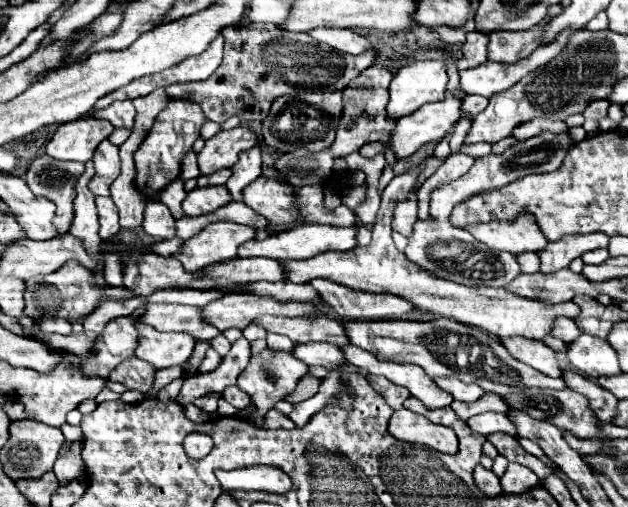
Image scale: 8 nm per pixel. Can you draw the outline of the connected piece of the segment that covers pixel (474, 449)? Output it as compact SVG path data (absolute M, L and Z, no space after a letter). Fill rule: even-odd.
M407 397L403 407L417 413L417 415L423 415L423 417L427 417L431 421L437 421L437 424L447 425L457 433L457 437L459 437L459 453L455 453L455 455L439 453L439 461L443 461L443 465L447 465L447 469L451 469L451 473L455 473L455 477L459 477L459 483L467 481L467 487L471 487L471 483L475 483L471 473L473 473L473 467L481 459L481 447L483 447L483 443L487 439L483 435L477 435L475 431L471 431L469 425L463 419L459 419L457 413L451 407L441 407L441 409L429 411L415 397ZM445 409L449 411L447 415L445 415Z

